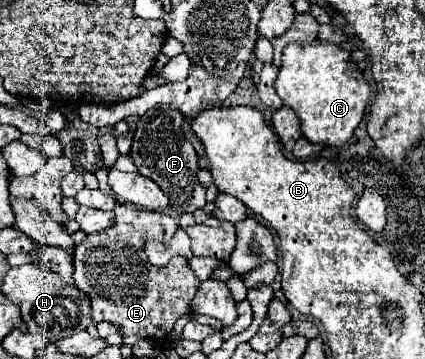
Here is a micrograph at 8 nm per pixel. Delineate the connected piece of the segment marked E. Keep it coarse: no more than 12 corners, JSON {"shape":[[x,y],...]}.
{"shape":[[115,206],[75,246],[93,322],[167,338],[199,288],[187,258],[151,266],[177,220]]}

